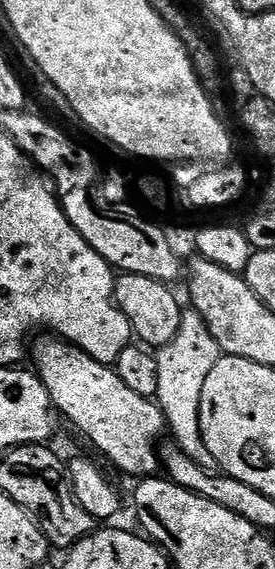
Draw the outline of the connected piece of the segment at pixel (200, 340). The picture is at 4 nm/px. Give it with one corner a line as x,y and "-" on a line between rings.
192,310
182,311
179,324
179,334
162,348
156,349
157,365
159,366
159,390
155,400
162,414
168,431
173,432
172,439
207,474
212,476
222,475
219,462
215,462
215,454
207,450
207,442
201,437
201,423
197,417
197,407
201,405
201,391
203,382
207,382
207,374
215,370
215,362
219,362
223,355
221,347
209,332
207,322
198,312

